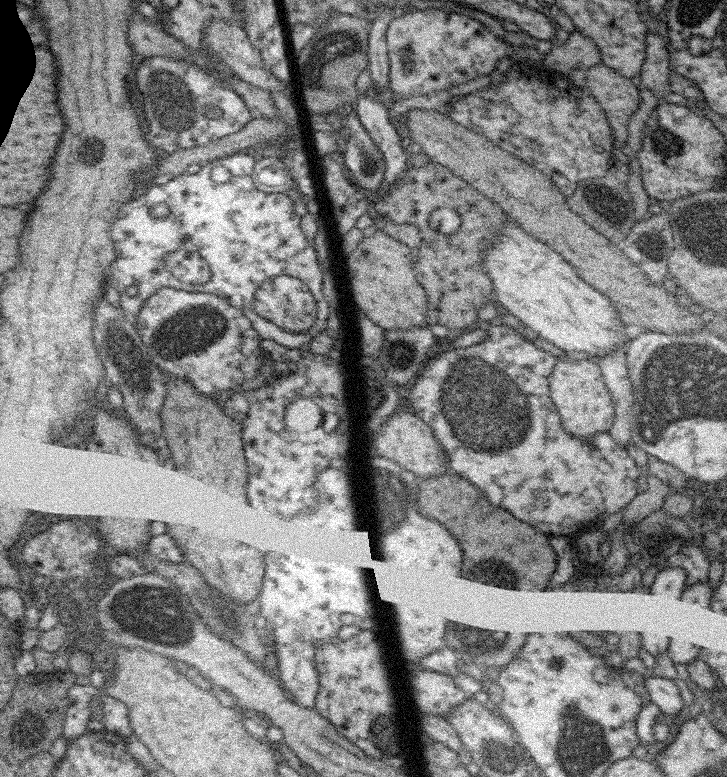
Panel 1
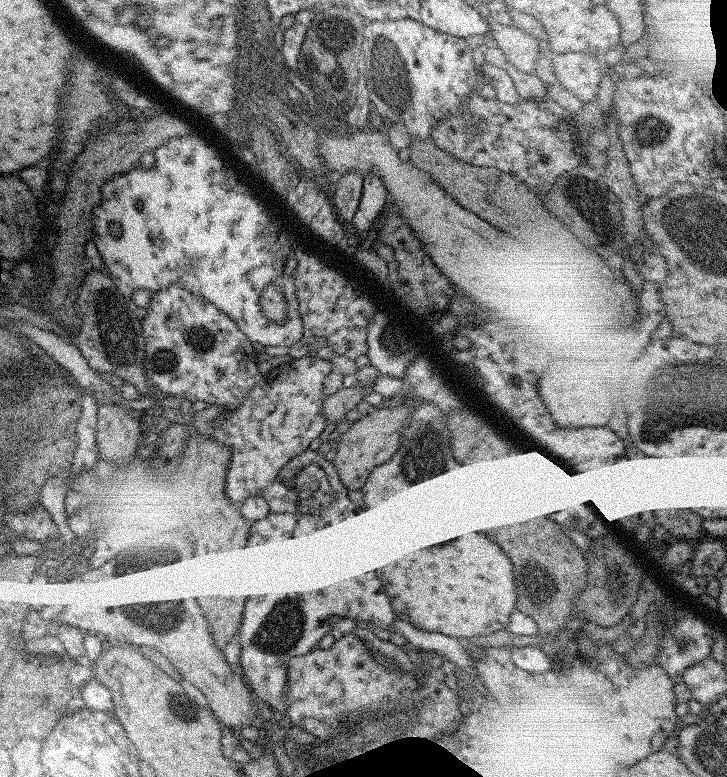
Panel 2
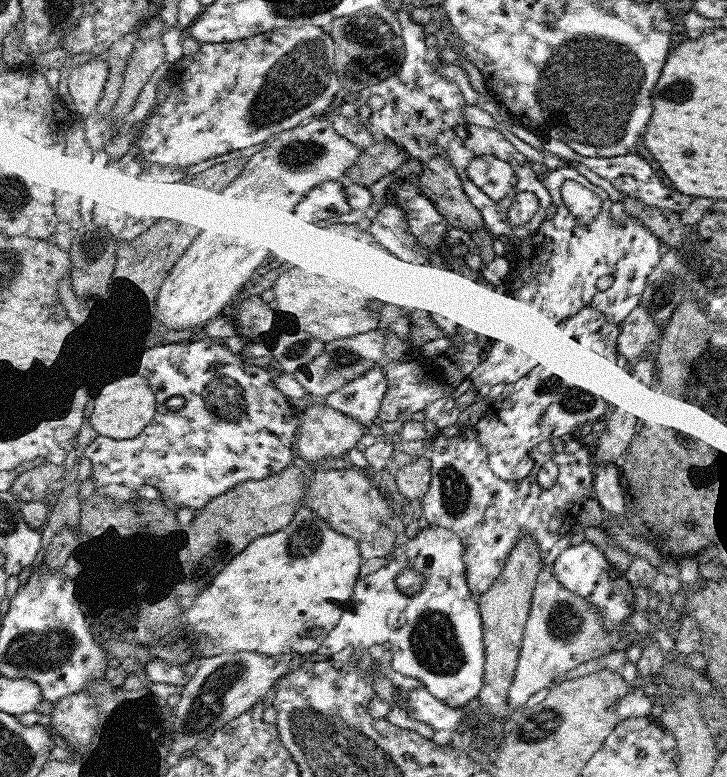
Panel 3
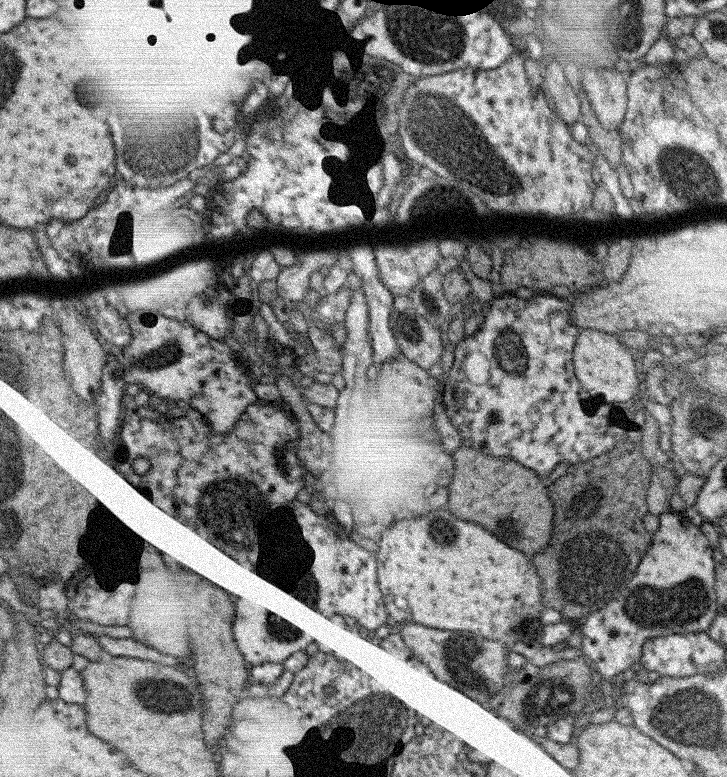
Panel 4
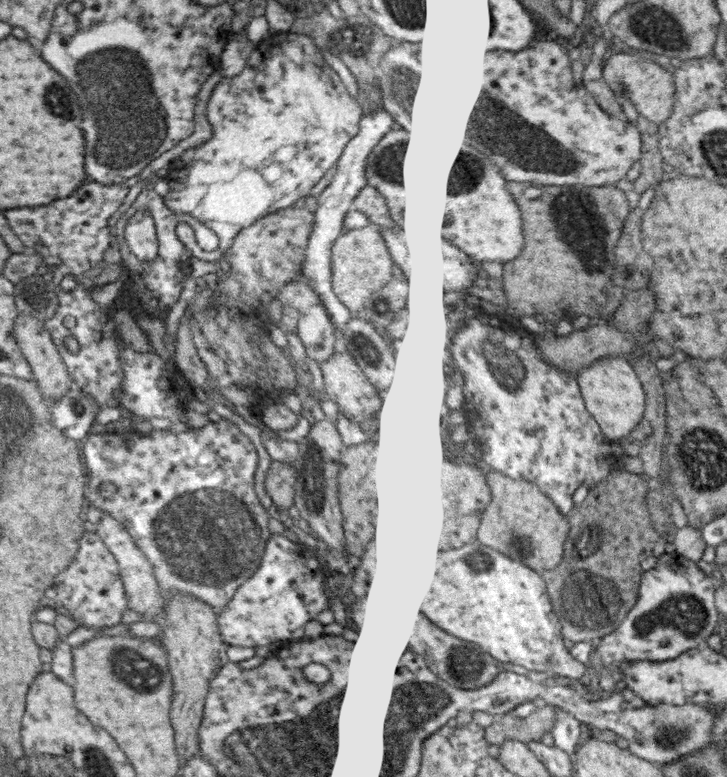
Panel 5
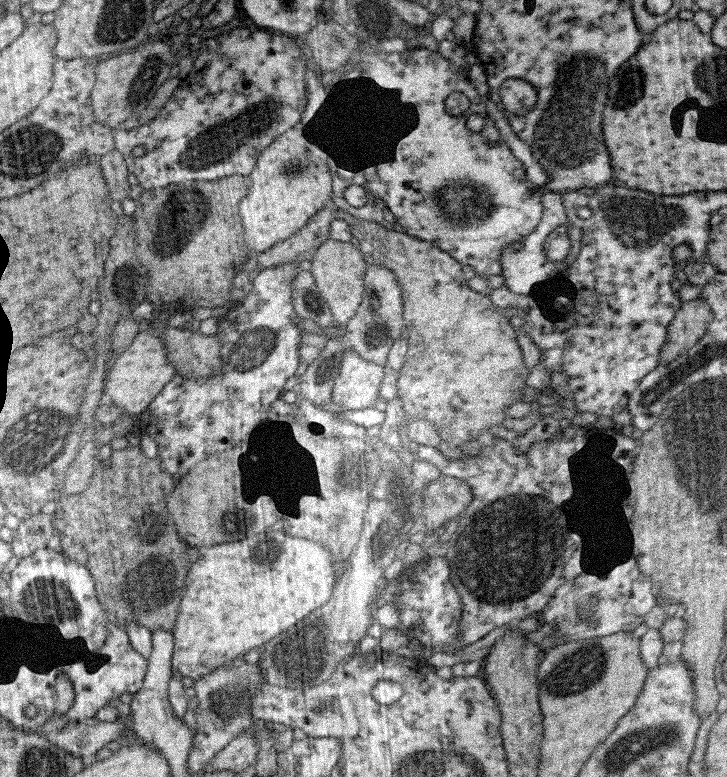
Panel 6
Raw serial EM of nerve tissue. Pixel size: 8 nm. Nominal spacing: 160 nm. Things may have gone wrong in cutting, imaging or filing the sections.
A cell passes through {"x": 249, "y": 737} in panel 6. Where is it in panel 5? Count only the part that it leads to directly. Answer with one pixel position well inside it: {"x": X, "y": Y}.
{"x": 518, "y": 759}

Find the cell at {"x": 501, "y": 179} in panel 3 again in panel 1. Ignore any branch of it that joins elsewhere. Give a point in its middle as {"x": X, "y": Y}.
{"x": 247, "y": 235}

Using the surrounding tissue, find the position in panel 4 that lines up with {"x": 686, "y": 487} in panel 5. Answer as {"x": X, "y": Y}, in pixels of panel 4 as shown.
{"x": 681, "y": 441}

